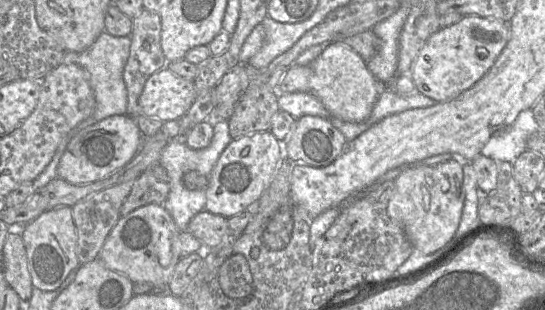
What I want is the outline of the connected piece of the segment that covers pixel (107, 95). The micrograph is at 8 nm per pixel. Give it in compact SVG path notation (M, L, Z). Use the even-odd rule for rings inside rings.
M103 31L86 50L82 52L67 52L65 54L62 64L77 64L86 70L96 101L96 106L91 116L72 131L84 130L90 125L113 115L126 115L128 96L123 72L129 57L130 46L130 36L115 37Z

